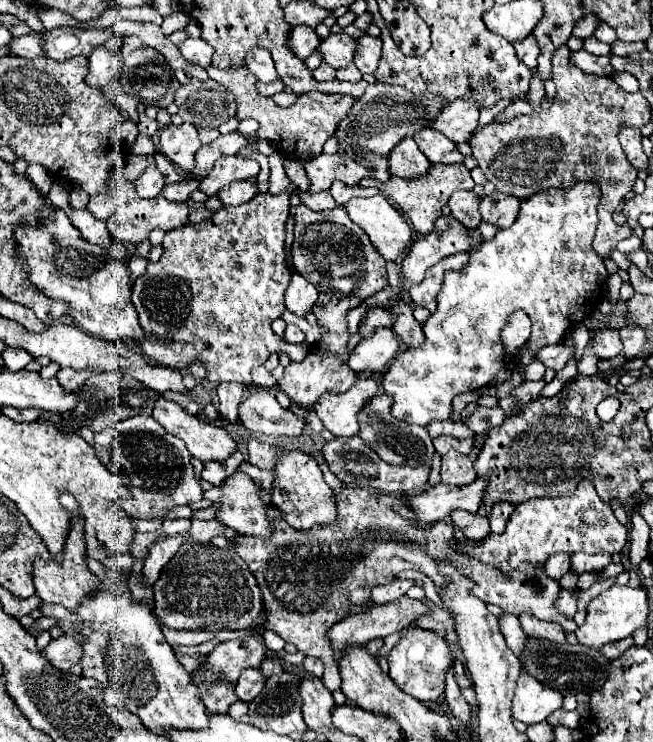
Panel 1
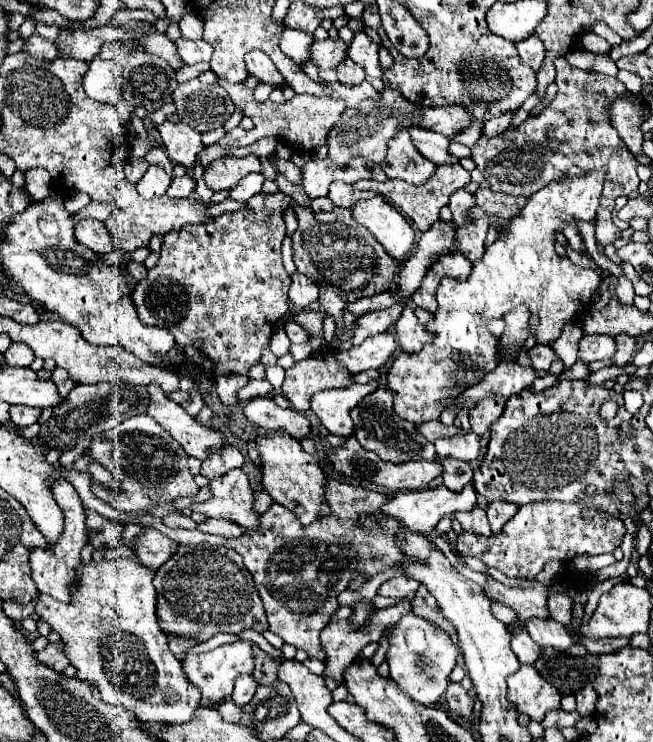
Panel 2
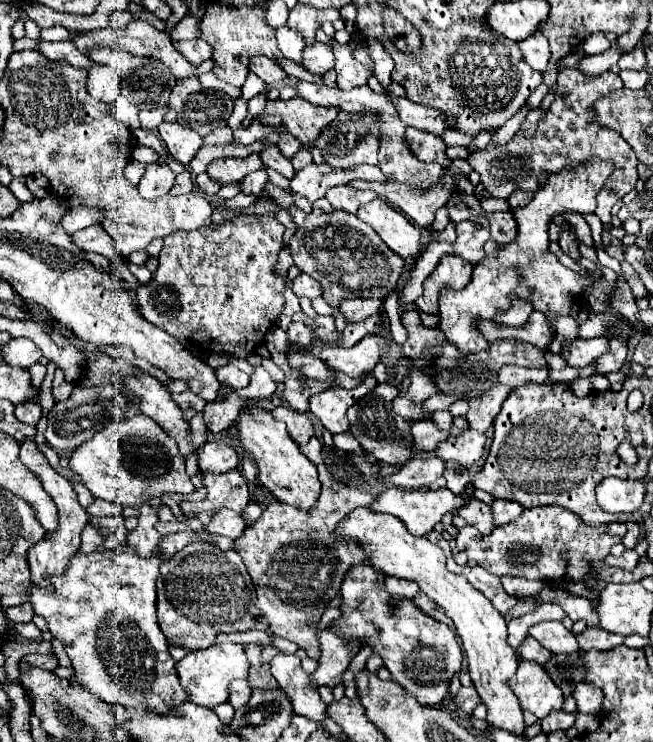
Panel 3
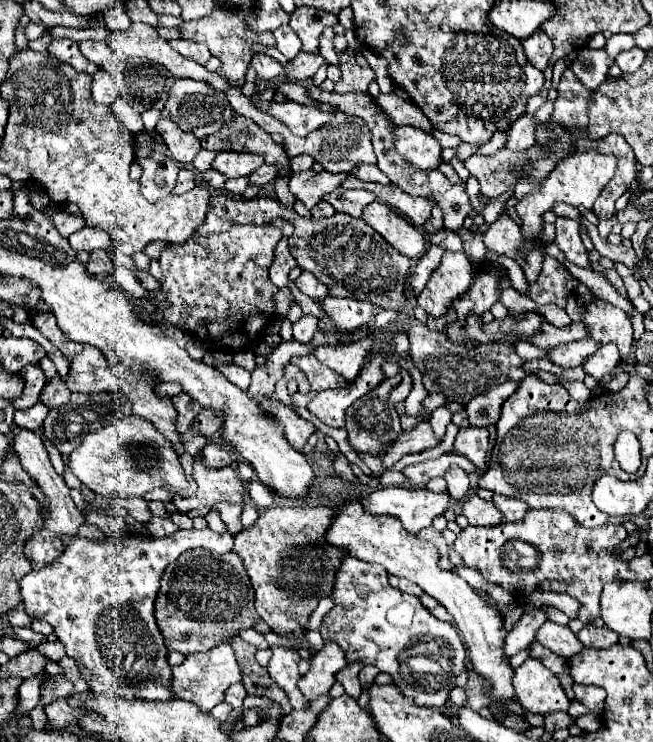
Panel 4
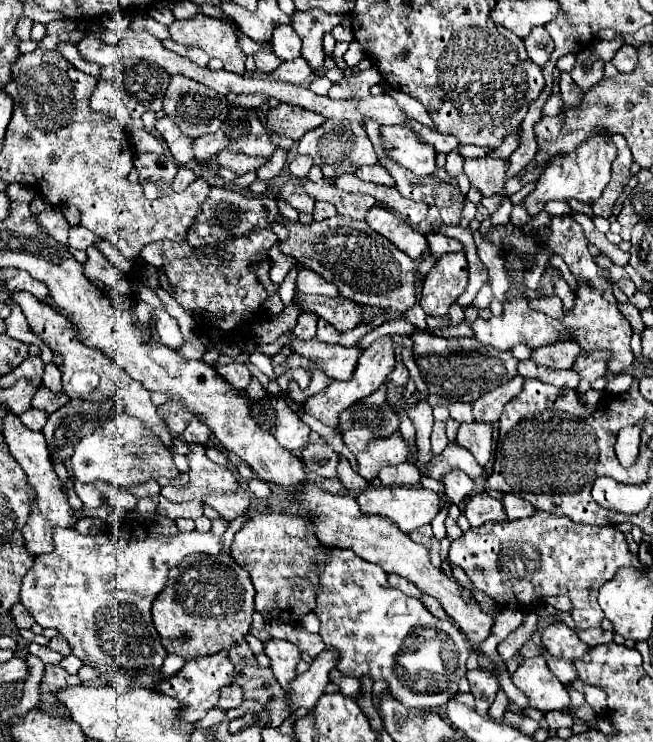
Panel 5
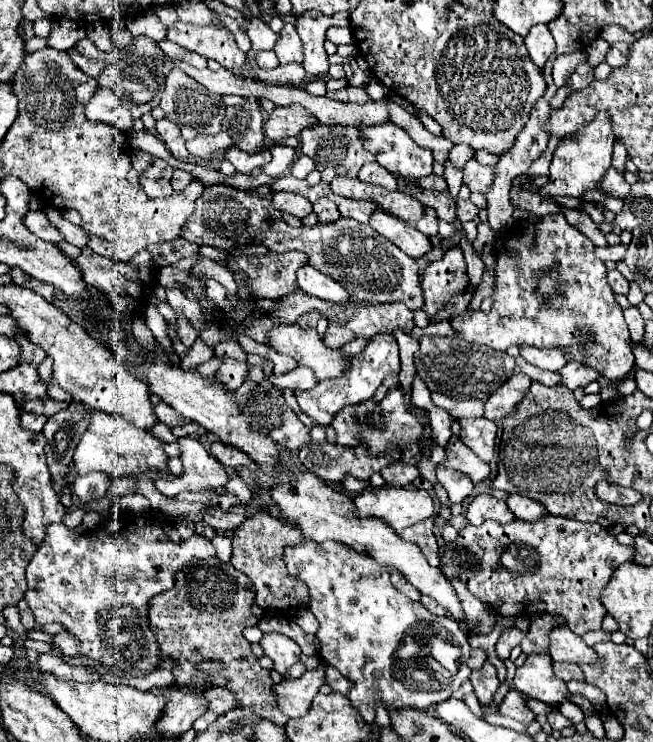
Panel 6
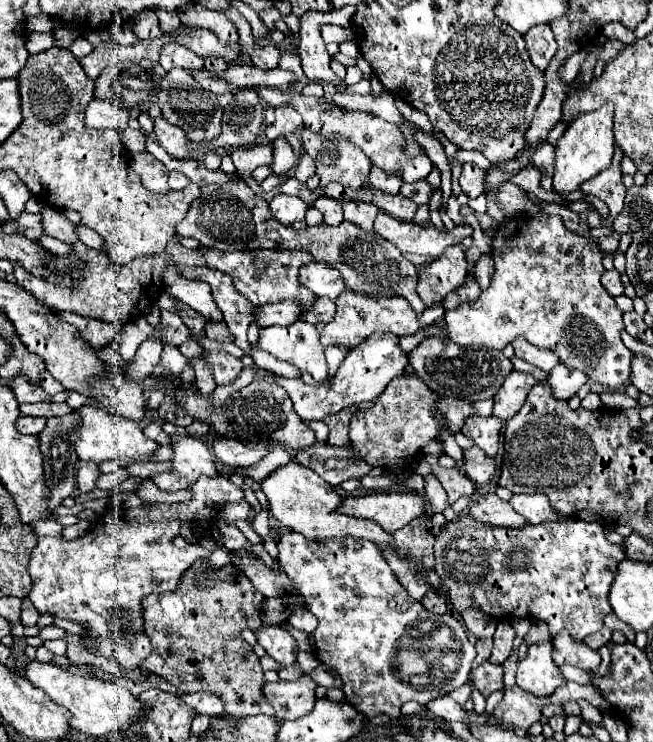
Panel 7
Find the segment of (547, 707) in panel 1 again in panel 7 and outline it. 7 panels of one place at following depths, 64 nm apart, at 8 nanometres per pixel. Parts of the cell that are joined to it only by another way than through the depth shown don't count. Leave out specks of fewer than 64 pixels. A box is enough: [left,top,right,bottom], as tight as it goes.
[516,642,566,696]

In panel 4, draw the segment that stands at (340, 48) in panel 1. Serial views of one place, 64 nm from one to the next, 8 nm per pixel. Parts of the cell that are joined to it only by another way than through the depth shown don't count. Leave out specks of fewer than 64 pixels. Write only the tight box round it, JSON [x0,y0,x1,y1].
[284,52,324,82]

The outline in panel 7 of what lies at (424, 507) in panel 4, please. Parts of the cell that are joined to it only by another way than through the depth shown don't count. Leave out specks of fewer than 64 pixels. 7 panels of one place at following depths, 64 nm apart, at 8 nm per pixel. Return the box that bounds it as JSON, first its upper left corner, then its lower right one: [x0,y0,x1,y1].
[336,492,424,534]

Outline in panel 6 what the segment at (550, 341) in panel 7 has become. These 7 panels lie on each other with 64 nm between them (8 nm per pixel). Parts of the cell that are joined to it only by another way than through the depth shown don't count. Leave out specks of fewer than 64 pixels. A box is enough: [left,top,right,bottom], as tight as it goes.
[450,216,634,382]

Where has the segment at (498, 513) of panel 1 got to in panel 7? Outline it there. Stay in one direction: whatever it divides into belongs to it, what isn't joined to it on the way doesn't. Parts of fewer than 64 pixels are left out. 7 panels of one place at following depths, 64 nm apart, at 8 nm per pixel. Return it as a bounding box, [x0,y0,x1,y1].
[510,492,566,524]

